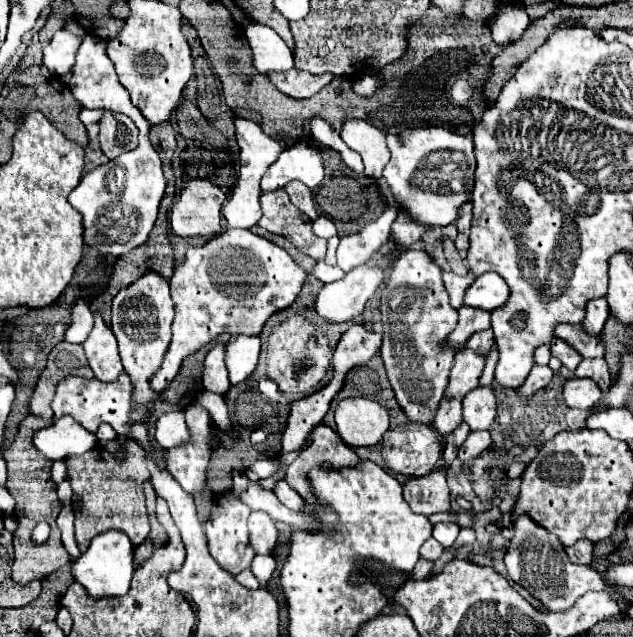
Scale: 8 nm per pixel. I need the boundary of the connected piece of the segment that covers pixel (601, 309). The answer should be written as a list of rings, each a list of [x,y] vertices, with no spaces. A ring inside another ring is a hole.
[[[596,298],[592,302],[588,302],[586,306],[586,316],[580,322],[584,326],[584,330],[588,330],[588,334],[600,334],[606,318],[608,318],[608,302],[606,298]]]

